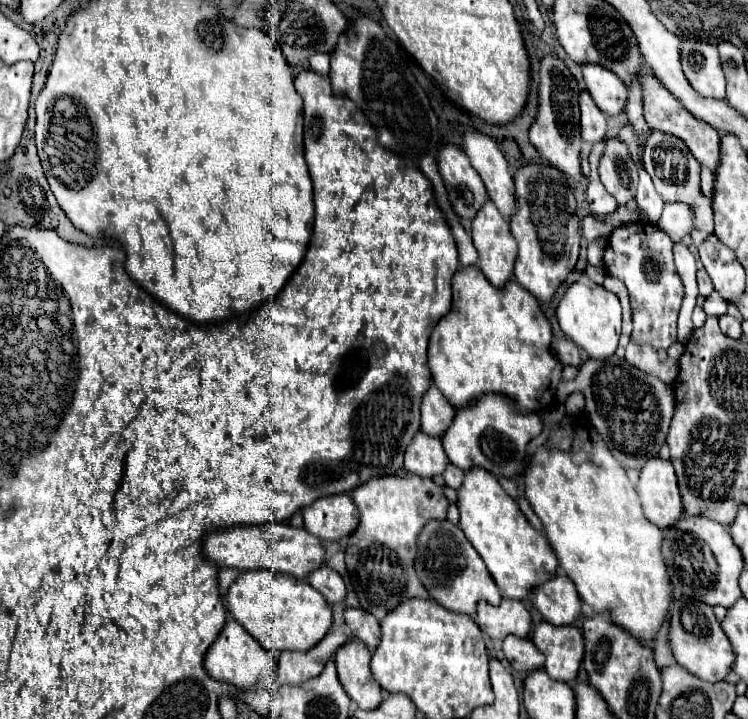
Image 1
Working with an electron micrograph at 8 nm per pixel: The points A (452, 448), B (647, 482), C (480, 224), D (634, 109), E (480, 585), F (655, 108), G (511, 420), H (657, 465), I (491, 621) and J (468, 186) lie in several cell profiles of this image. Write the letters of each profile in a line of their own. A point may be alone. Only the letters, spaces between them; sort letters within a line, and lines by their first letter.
A G
B H
C
D
E
F
I
J

